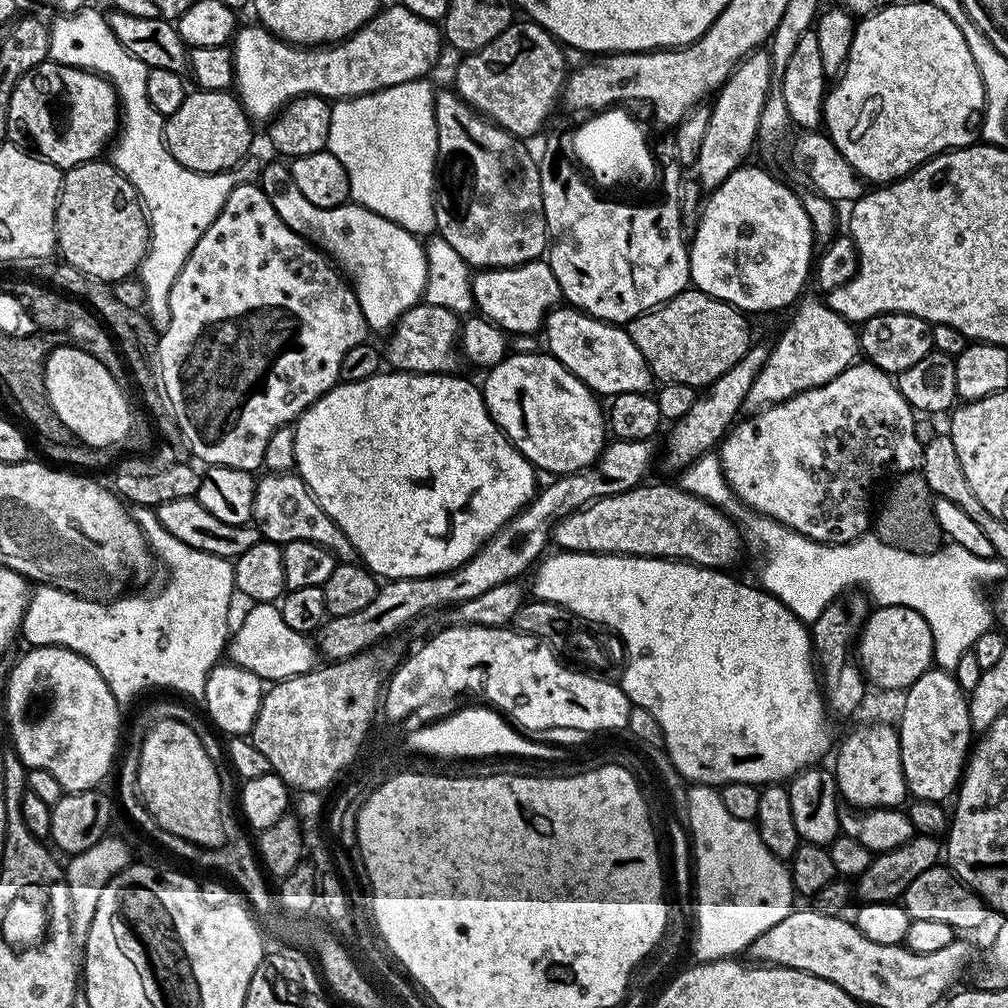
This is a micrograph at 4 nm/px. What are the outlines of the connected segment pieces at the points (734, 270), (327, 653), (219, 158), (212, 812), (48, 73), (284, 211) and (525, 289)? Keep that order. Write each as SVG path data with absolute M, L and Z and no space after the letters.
M752 162L734 170L726 182L711 189L707 195L708 201L700 212L696 233L693 236L691 233L688 249L688 275L694 287L734 305L745 314L776 312L787 304L795 305L814 268L812 227L800 196L792 193L782 181L775 180L766 169L755 168Z
M613 439L605 443L595 464L549 479L552 481L537 491L528 507L523 508L519 516L503 524L462 566L449 572L439 572L437 576L387 581L377 591L370 606L358 610L358 614L342 614L325 620L324 627L318 632L319 655L328 662L359 656L365 650L371 649L368 648L371 644L394 635L399 628L406 627L423 612L432 612L435 608L447 609L470 598L478 598L478 594L486 594L486 590L491 590L493 586L507 580L520 580L523 572L528 567L529 571L549 551L552 527L562 518L577 512L579 508L587 508L595 500L610 498L614 494L626 494L626 490L638 488L649 479L648 471L652 468L652 459L655 461L658 456L652 446L652 440Z
M192 90L182 102L182 106L178 106L178 110L174 110L174 114L170 114L165 119L164 145L170 150L170 154L176 161L186 166L186 170L228 172L253 151L252 127L254 127L253 121L231 91Z
M158 720L144 733L138 755L136 786L158 826L200 848L221 847L226 837L224 820L220 817L220 772L216 769L217 761L206 754L200 735L177 720Z
M45 62L26 73L14 86L14 94L10 98L9 117L16 120L28 131L30 139L36 143L35 151L53 166L67 170L78 166L87 160L97 159L96 152L96 120L104 123L104 132L109 138L115 137L118 125L122 119L120 114L120 99L112 89L112 83L96 72L84 72L80 68L71 68L65 64Z
M275 158L269 164L265 163L260 169L258 183L260 189L266 194L266 198L270 198L270 206L274 206L274 210L278 210L278 218L282 218L282 222L286 222L286 226L290 226L290 230L294 230L298 235L307 238L321 252L327 254L334 261L335 267L342 270L345 277L350 278L350 283L358 298L358 306L364 315L364 321L368 324L369 329L373 333L387 333L392 325L399 320L402 313L410 310L414 305L421 303L424 295L424 287L426 286L426 258L424 257L424 244L421 243L413 233L407 232L402 226L398 226L394 222L390 222L386 218L382 218L378 214L374 214L369 208L362 208L355 202L340 204L336 208L323 208L322 206L314 206L310 202L306 202L306 197L302 195L302 190L298 190L298 186L294 186L294 178L292 177L292 169L283 159Z
M547 259L531 260L513 268L486 268L477 271L472 278L472 302L479 315L503 328L505 333L536 332L539 333L544 326L544 319L549 312L561 303L558 278L554 278L554 270L550 270Z

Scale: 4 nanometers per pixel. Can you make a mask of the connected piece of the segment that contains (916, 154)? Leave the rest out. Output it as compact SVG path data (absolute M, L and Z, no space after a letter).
M893 2L863 17L856 25L846 66L833 84L824 98L823 127L856 175L869 185L891 184L941 152L964 148L977 139L984 107L978 66L962 30L931 2Z

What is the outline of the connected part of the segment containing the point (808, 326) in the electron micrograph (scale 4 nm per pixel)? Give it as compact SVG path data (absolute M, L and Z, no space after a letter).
M801 299L796 310L784 333L777 338L776 345L771 345L766 364L746 394L743 407L749 413L755 414L769 404L789 400L806 390L822 386L830 382L830 378L838 378L838 374L842 374L842 370L851 364L857 363L860 342L853 321L830 310L823 299Z

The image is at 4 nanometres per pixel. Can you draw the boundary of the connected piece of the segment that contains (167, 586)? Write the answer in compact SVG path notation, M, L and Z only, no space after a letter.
M139 506L131 509L131 514L140 523L149 549L155 559L168 567L168 581L153 596L120 596L117 600L76 596L49 584L39 585L29 595L28 605L20 623L19 635L24 636L25 645L33 648L69 648L86 658L102 674L110 694L114 694L117 704L127 706L132 696L147 688L169 688L169 693L189 696L192 702L204 699L206 678L210 670L225 655L230 639L228 611L234 597L233 561L223 556L198 550L170 534L162 522L158 522L155 511Z

